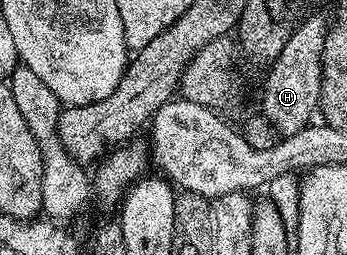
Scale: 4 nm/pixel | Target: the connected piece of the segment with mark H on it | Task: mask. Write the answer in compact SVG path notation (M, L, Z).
M307 17L300 25L294 26L290 39L281 47L281 55L266 70L267 78L263 81L263 109L261 115L271 124L280 138L297 135L306 125L312 124L319 107L321 95L321 75L323 74L323 48L329 28L328 18Z

